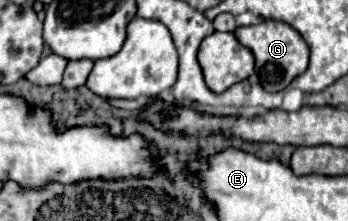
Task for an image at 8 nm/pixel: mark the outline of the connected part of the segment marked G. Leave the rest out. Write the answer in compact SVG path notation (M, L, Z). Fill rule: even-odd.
M266 20L252 26L236 28L236 38L252 50L256 58L256 74L260 76L260 84L268 92L280 92L290 86L290 82L300 76L308 68L308 46L302 36L288 24L278 20Z

